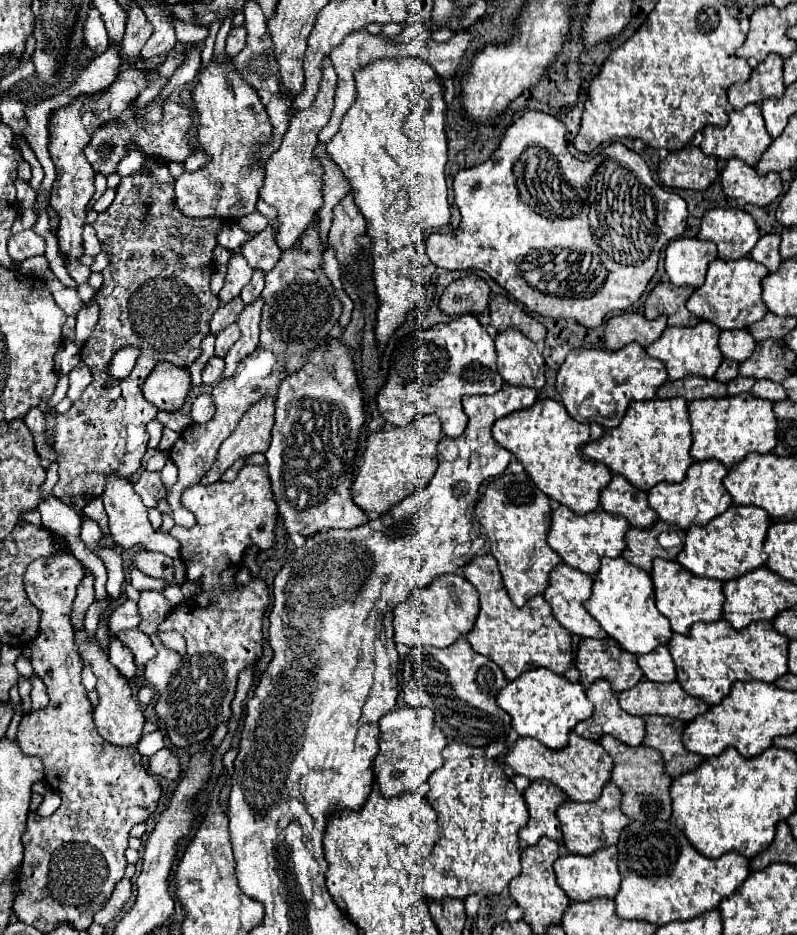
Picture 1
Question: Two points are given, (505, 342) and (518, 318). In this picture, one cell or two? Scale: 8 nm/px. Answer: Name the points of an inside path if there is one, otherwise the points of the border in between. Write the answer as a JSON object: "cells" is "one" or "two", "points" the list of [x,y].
{"cells":"two","points":[[499,332],[514,328],[541,346]]}

